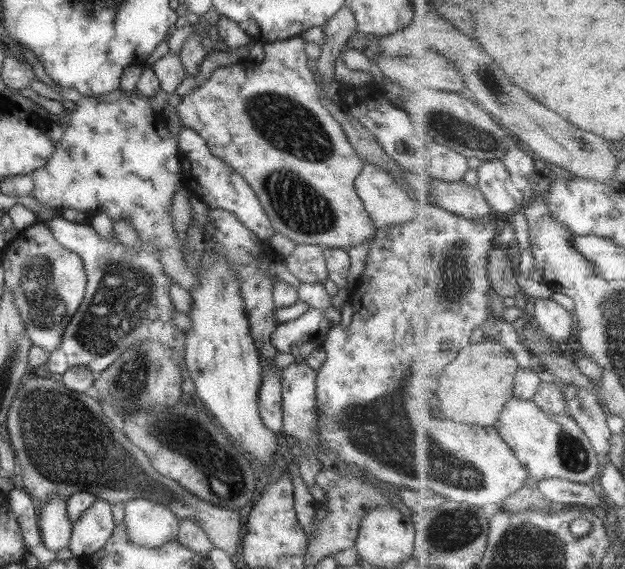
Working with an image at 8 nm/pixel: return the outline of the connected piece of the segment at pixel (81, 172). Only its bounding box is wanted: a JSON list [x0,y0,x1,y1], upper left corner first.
[30,93,199,291]

